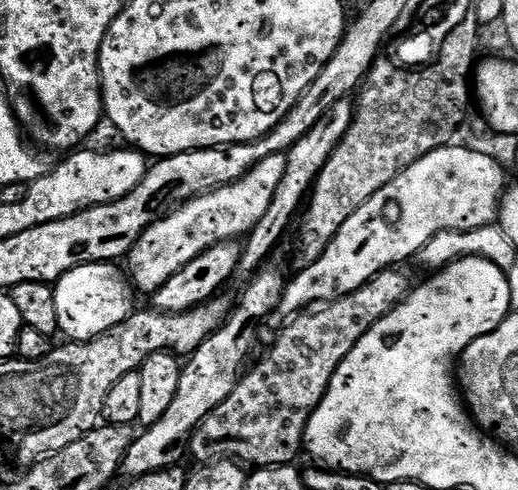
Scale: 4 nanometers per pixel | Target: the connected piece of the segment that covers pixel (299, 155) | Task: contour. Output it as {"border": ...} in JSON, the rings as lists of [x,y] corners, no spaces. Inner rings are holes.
{"border":[[[352,98],[339,101],[339,105],[335,105],[335,109],[331,109],[329,117],[319,121],[319,125],[315,125],[315,129],[311,129],[311,133],[307,133],[307,137],[303,137],[303,141],[295,141],[293,148],[285,155],[287,169],[283,173],[283,181],[271,201],[271,209],[267,209],[267,213],[259,221],[259,225],[255,225],[249,232],[245,241],[247,243],[244,242],[237,266],[236,278],[238,280],[252,279],[262,267],[270,262],[269,254],[280,245],[281,238],[288,233],[289,226],[293,223],[293,218],[296,215],[298,218],[303,204],[310,198],[313,184],[317,182],[323,165],[327,165],[331,153],[335,153],[335,149],[343,141],[347,129],[351,129],[354,110],[355,103]]]}

